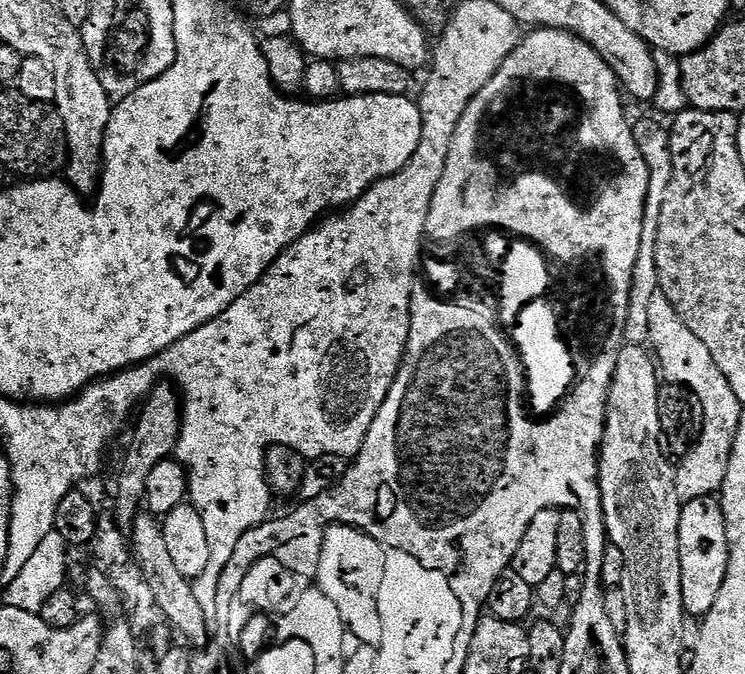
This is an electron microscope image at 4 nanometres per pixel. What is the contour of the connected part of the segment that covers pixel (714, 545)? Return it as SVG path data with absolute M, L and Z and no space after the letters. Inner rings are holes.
M715 495L694 498L681 507L678 538L682 562L684 611L689 617L703 618L710 610L710 606L714 606L714 598L718 598L718 590L722 590L728 565L726 518L722 514L720 501Z

